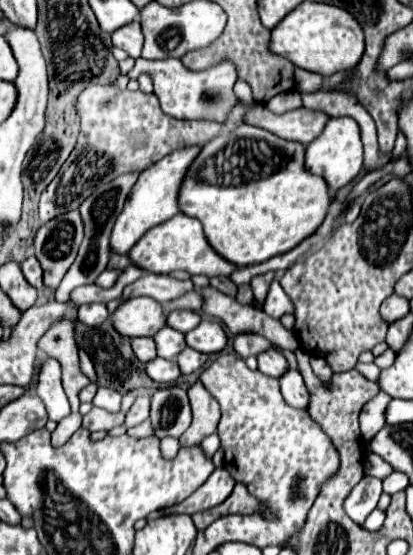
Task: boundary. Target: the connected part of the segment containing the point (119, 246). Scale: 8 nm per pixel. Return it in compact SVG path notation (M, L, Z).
M186 147L186 149L170 153L168 157L160 159L152 167L144 169L144 173L138 177L136 185L132 187L128 201L126 201L126 205L124 205L122 213L118 215L116 225L112 229L112 237L110 237L112 253L126 255L148 229L168 221L170 217L174 217L178 213L178 189L184 179L184 173L188 171L188 165L194 161L198 151L200 151L200 147Z

